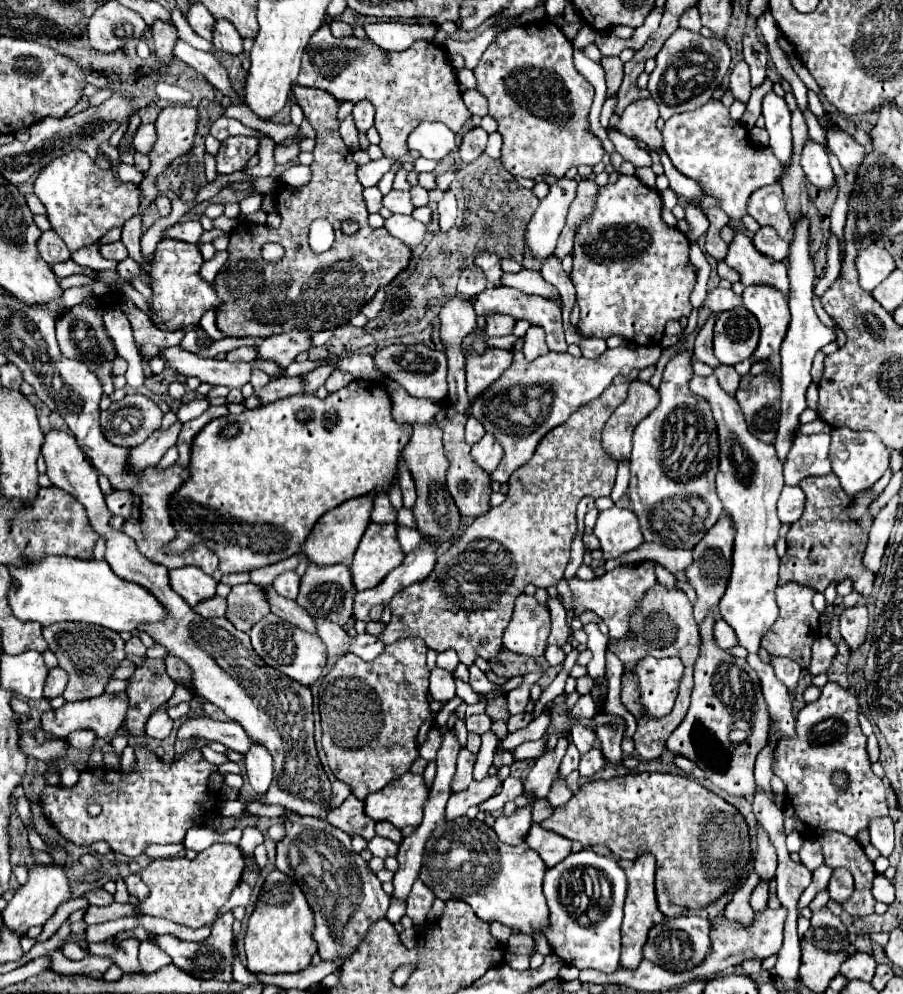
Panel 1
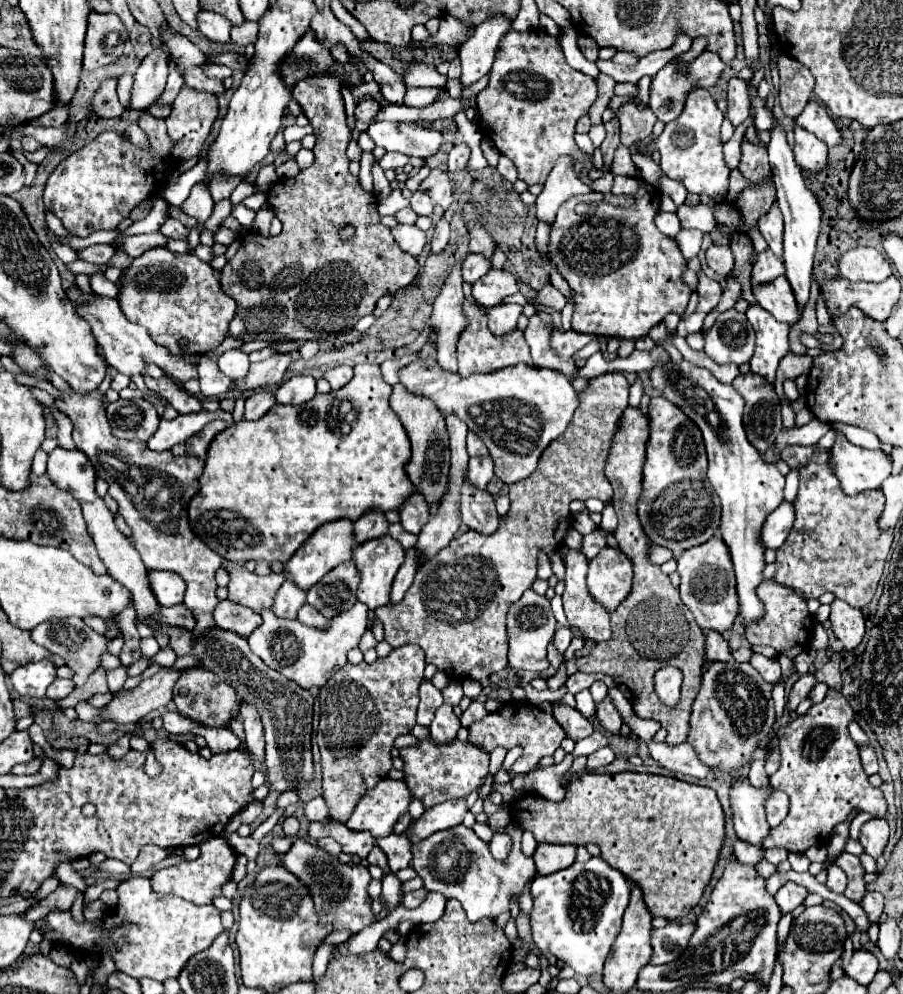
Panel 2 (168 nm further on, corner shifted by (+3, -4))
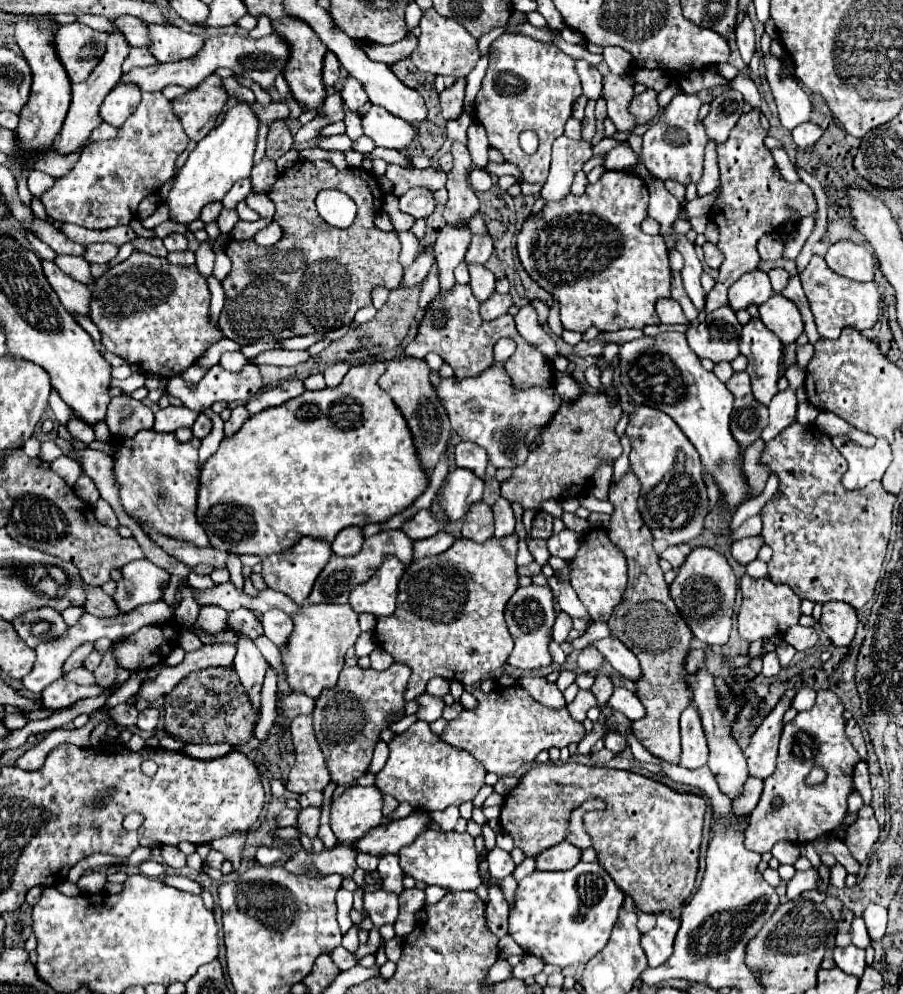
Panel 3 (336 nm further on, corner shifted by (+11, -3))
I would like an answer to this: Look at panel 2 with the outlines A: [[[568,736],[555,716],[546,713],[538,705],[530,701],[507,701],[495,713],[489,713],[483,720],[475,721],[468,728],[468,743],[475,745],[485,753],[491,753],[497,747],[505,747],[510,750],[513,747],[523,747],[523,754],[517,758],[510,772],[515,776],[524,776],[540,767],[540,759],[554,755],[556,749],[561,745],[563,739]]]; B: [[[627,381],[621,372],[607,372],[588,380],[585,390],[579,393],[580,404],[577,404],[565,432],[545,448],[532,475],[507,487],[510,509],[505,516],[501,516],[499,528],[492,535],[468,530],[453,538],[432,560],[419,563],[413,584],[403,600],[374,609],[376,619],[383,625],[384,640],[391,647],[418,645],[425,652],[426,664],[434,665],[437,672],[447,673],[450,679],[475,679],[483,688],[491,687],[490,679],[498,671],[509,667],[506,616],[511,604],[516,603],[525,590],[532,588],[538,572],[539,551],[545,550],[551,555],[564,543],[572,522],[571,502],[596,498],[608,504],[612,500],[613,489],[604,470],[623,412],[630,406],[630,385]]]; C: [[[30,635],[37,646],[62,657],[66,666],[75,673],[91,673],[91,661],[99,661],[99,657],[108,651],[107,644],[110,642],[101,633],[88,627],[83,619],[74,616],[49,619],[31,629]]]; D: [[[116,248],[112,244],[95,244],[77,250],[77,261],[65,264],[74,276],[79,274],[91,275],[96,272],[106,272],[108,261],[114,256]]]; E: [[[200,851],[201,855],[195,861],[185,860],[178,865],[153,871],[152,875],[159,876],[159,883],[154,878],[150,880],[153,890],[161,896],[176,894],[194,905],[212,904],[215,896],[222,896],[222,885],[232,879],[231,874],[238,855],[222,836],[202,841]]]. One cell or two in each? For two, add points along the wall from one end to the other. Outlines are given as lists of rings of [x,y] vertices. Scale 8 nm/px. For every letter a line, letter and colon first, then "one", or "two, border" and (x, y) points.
A: one
B: one
C: one
D: two, border (78, 259), (95, 264), (106, 264)
E: one

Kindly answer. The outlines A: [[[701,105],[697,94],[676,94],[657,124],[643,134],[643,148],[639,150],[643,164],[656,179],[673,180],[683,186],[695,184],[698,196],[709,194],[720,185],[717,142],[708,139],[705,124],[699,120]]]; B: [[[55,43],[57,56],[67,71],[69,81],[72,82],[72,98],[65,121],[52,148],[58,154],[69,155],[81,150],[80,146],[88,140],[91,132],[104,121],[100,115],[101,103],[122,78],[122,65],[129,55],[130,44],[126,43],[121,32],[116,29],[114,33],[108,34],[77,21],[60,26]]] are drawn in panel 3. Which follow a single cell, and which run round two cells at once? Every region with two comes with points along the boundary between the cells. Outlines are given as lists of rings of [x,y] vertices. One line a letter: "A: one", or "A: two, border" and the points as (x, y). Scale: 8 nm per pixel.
A: two, border (708, 139), (703, 149), (702, 175), (696, 185)
B: two, border (110, 34), (106, 40), (104, 54), (92, 70), (84, 80), (72, 83)

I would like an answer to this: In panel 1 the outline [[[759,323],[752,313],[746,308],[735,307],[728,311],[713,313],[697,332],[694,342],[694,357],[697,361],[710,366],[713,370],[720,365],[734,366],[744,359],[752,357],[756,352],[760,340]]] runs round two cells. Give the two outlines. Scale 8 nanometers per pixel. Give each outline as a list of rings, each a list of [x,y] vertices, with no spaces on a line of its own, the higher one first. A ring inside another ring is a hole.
[[[746,308],[717,313],[713,329],[713,353],[723,365],[734,366],[752,357],[760,340],[759,323]]]
[[[711,314],[703,327],[699,329],[693,349],[693,359],[701,361],[702,363],[710,366],[713,370],[715,370],[717,367],[720,367],[720,365],[723,365],[723,363],[720,363],[720,361],[716,359],[713,353],[713,329],[716,319],[717,314]]]

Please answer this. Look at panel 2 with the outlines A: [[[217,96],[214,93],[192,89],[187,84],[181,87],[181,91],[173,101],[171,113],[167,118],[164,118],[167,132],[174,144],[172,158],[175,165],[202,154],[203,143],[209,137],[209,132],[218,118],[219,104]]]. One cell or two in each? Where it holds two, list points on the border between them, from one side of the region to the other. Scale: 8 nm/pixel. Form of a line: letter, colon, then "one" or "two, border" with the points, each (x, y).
A: one

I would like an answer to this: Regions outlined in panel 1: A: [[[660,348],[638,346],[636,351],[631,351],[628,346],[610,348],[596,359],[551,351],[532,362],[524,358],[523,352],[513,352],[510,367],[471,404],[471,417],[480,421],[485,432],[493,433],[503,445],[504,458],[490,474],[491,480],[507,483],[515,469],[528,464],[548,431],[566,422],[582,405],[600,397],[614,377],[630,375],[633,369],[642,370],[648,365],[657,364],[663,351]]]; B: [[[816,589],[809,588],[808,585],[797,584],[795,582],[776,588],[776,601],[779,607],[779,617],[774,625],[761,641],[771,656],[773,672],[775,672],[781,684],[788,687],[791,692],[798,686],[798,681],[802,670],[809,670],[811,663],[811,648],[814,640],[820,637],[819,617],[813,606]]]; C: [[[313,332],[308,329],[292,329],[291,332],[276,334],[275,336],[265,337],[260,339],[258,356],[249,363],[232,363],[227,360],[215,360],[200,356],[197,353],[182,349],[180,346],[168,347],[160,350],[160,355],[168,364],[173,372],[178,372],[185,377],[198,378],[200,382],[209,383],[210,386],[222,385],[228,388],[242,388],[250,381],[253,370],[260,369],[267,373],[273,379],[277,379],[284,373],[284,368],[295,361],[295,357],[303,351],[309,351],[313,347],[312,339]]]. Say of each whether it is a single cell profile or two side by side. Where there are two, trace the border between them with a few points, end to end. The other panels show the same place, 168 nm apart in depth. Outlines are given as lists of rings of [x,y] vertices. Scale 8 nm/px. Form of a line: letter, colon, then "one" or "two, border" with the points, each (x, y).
A: one
B: two, border (771, 656), (791, 658), (801, 670)
C: two, border (258, 356), (264, 359), (271, 359), (283, 368)

